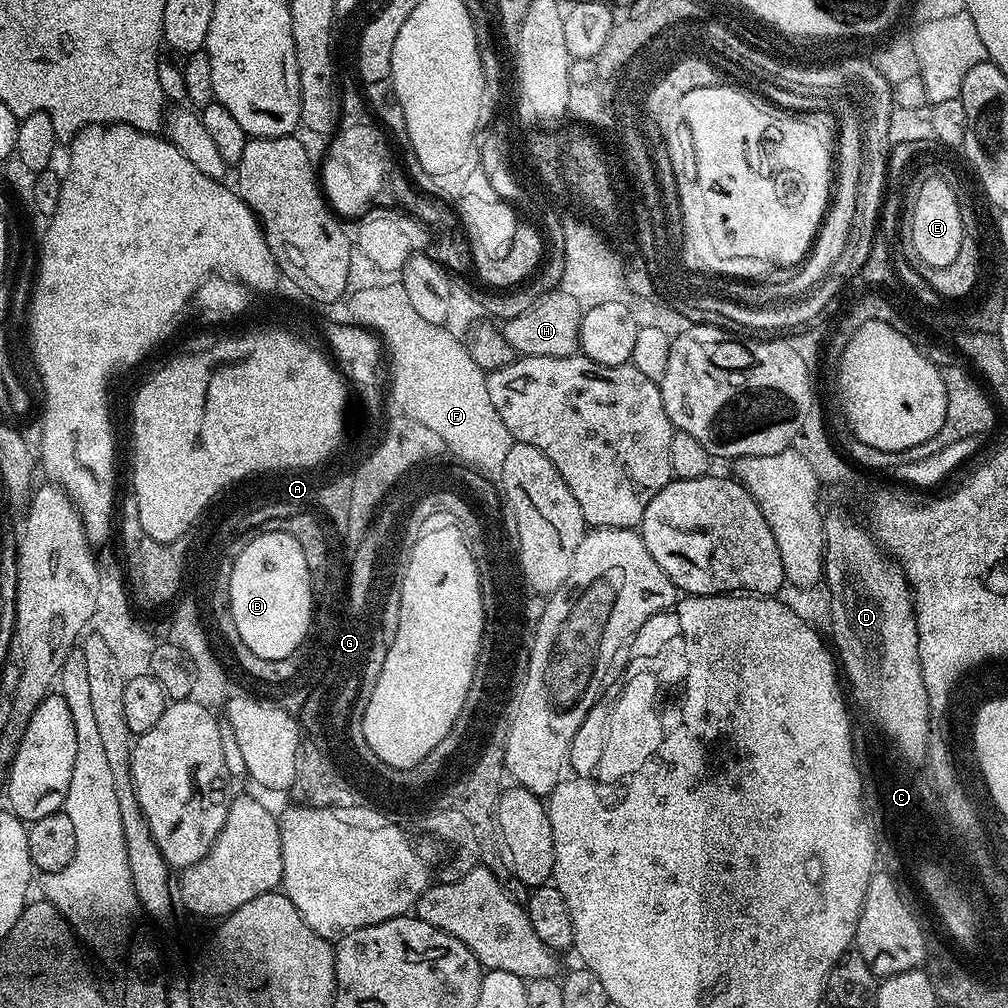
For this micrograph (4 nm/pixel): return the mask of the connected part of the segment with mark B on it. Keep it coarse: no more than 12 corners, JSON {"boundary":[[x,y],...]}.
{"boundary":[[288,532],[233,562],[236,635],[261,662],[296,649],[310,573]]}

